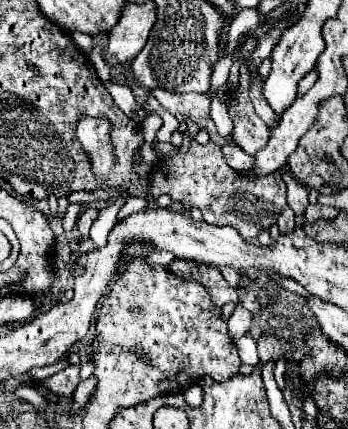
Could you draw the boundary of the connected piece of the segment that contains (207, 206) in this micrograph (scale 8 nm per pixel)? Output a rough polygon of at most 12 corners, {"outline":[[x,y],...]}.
{"outline":[[221,145],[175,151],[149,197],[197,207],[249,241],[287,205],[279,173],[243,177]]}

